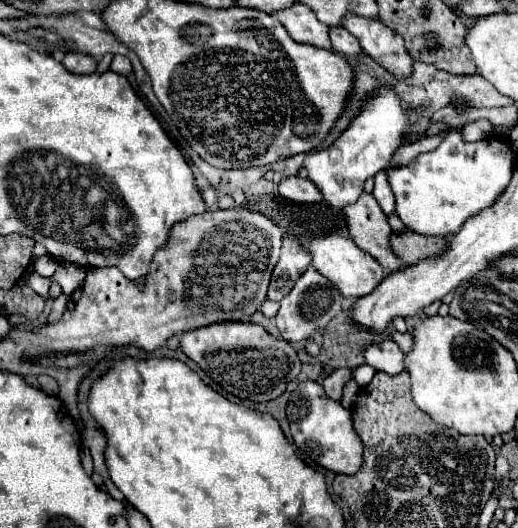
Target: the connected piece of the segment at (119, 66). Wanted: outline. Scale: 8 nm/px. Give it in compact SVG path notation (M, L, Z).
M113 56L111 70L113 70L113 72L119 72L119 74L123 74L123 76L129 76L129 74L133 72L133 70L131 70L131 62L129 62L129 58L125 58L125 56Z

